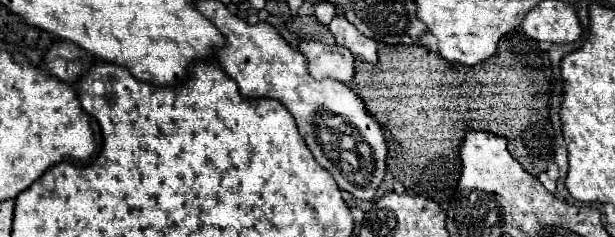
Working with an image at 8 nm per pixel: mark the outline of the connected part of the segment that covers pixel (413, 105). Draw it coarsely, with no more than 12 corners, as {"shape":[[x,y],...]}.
{"shape":[[514,30],[476,66],[420,44],[354,68],[388,172],[440,204],[466,130],[568,172],[560,58]]}

